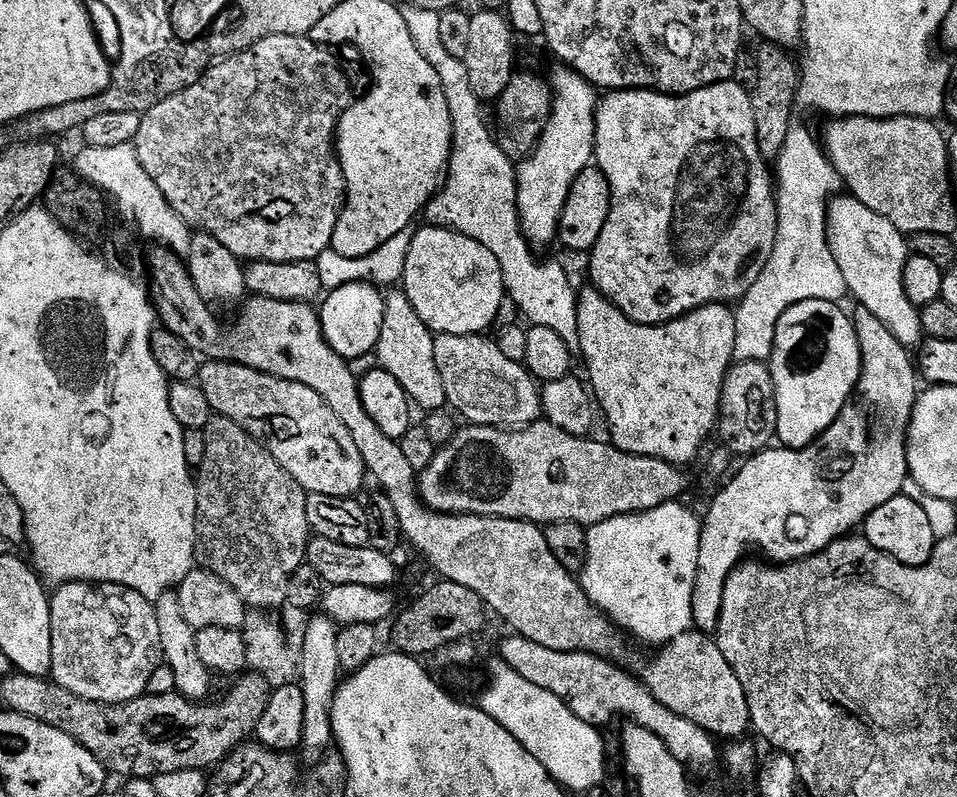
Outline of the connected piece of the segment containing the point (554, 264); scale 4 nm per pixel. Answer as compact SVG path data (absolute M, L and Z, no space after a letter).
M410 2L400 8L402 18L406 18L406 26L410 29L410 38L414 38L414 46L422 50L426 62L438 70L438 78L442 82L442 90L446 94L446 102L450 106L452 119L452 157L448 160L446 175L442 187L426 209L427 223L433 228L449 228L458 234L466 234L466 238L474 238L474 242L482 242L494 258L498 258L498 266L502 266L502 278L507 299L518 306L521 317L529 325L546 326L546 330L554 330L562 342L570 349L579 349L578 338L578 299L577 289L572 289L572 280L568 272L556 260L548 260L543 264L536 260L537 253L533 245L528 243L524 232L520 229L520 214L516 205L516 169L517 165L500 148L500 141L496 139L493 129L484 121L485 105L474 94L470 86L469 75L464 61L453 58L442 46L442 30L440 29L440 13L414 6Z

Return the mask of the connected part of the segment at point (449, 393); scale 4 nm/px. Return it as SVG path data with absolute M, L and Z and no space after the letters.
M484 334L436 336L434 362L438 362L438 374L442 374L448 404L472 426L504 428L536 423L542 416L541 385L523 364L510 362L510 358L498 350L495 339L488 338Z

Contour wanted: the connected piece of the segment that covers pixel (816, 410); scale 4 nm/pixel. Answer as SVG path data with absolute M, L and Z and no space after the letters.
M807 300L806 302L798 302L798 306L790 306L790 310L786 310L786 314L782 314L782 318L776 327L774 334L774 350L772 351L772 359L770 367L772 377L774 378L774 394L776 395L776 405L778 406L778 426L776 427L776 440L786 448L807 448L809 444L819 441L820 435L827 430L830 425L838 417L840 412L846 406L846 402L852 396L852 391L856 388L856 384L860 380L860 347L858 346L858 334L856 333L856 325L851 315L840 309L839 303L831 300Z

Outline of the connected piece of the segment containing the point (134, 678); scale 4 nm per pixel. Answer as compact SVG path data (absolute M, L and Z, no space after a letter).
M61 584L50 599L53 634L50 676L62 690L99 704L125 704L147 693L150 674L162 663L158 614L153 601L117 584Z

